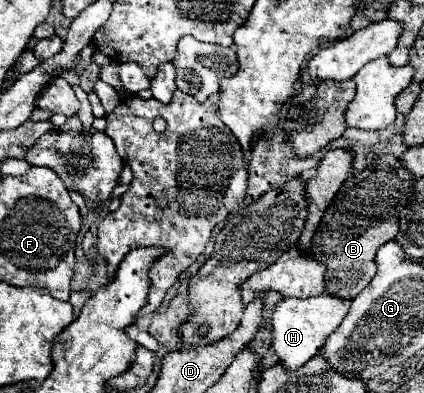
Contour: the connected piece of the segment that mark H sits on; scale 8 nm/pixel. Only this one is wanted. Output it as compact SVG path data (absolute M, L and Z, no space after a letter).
M322 294L318 298L284 298L272 314L272 350L278 356L278 362L284 370L298 370L304 362L308 362L320 350L320 344L332 334L348 312L348 302L338 300L330 294Z

